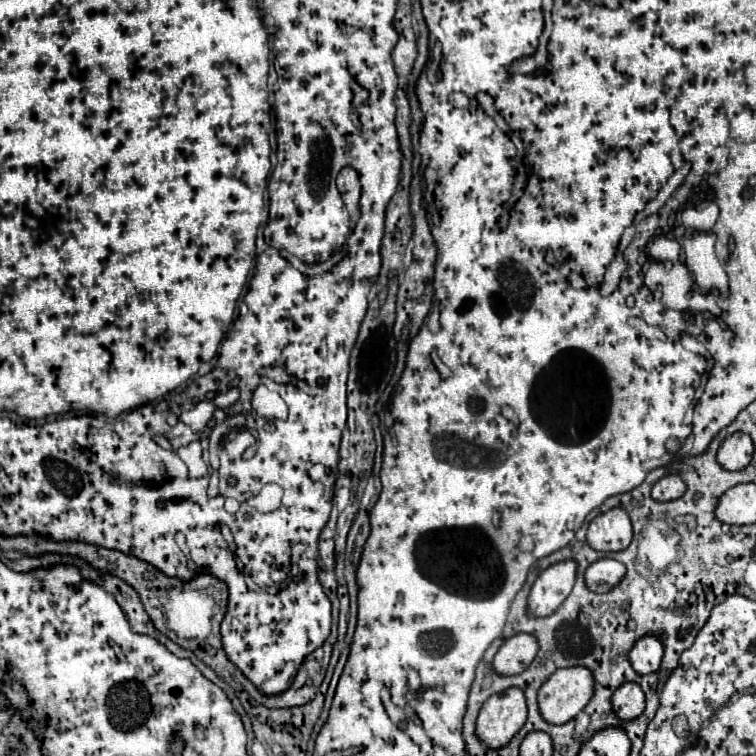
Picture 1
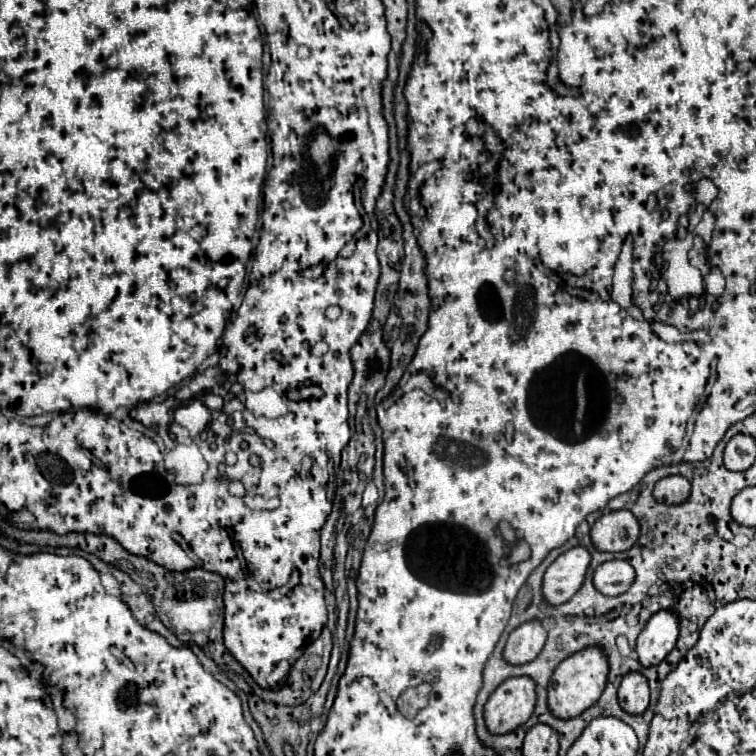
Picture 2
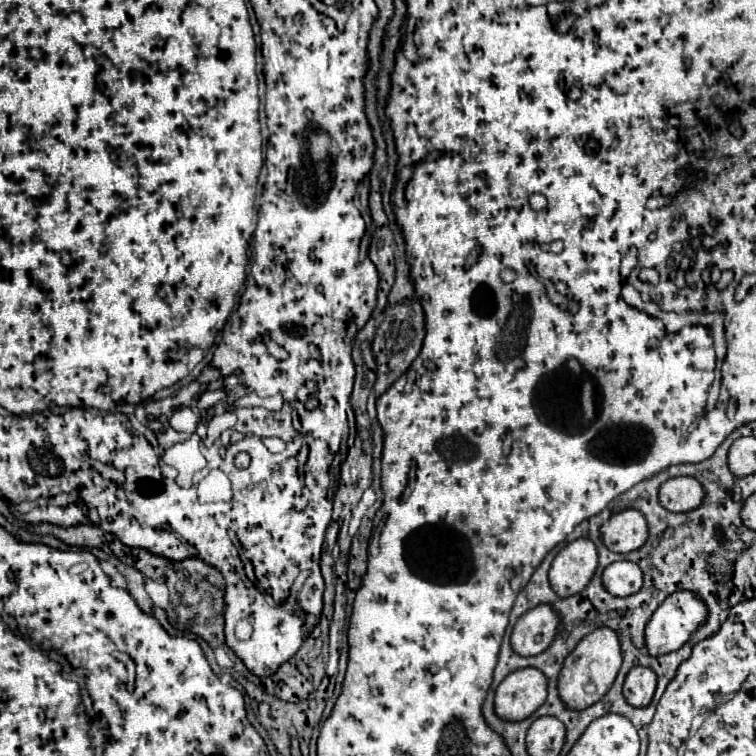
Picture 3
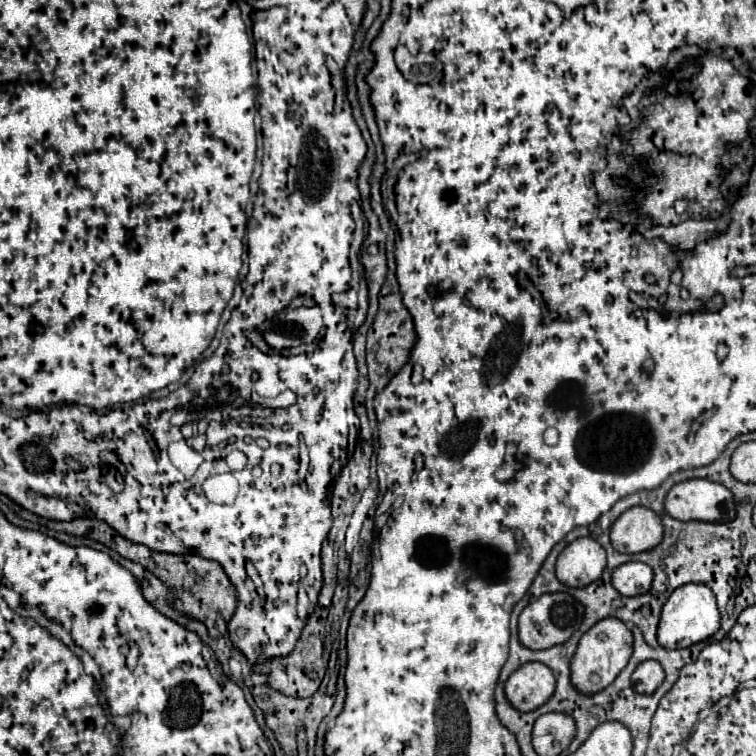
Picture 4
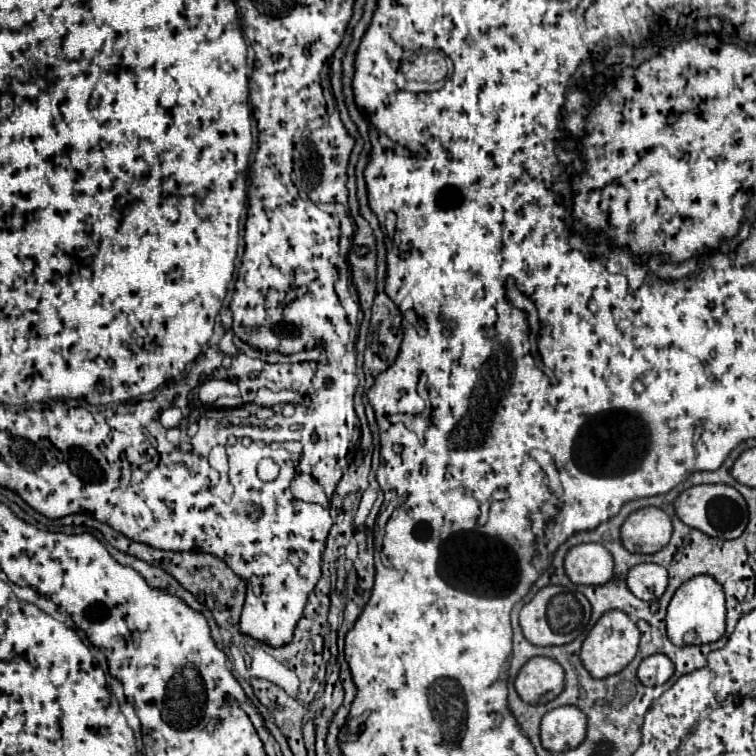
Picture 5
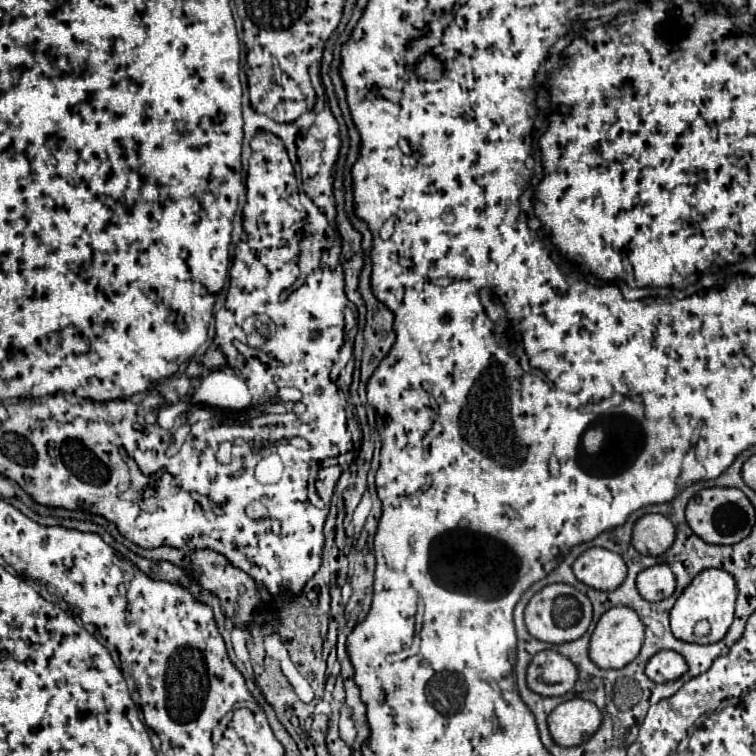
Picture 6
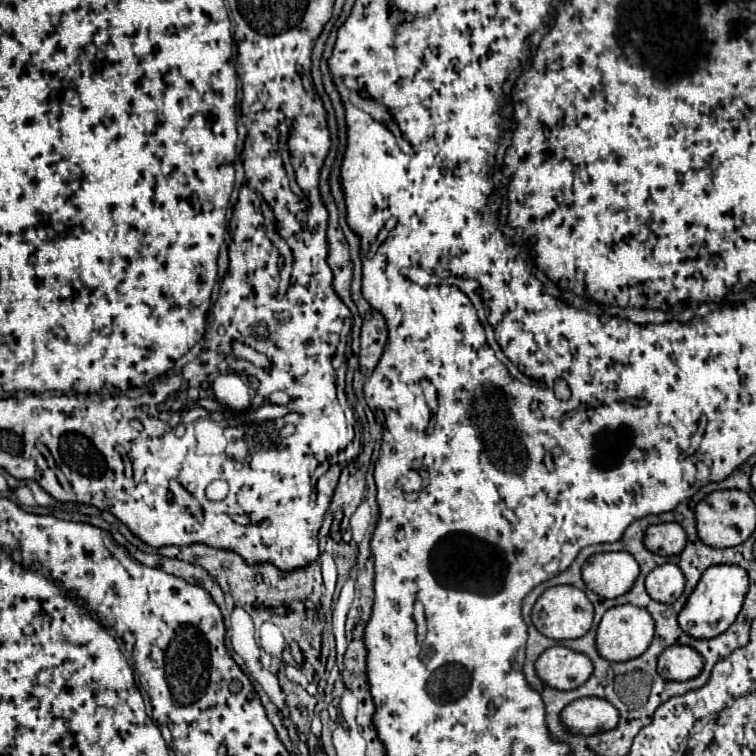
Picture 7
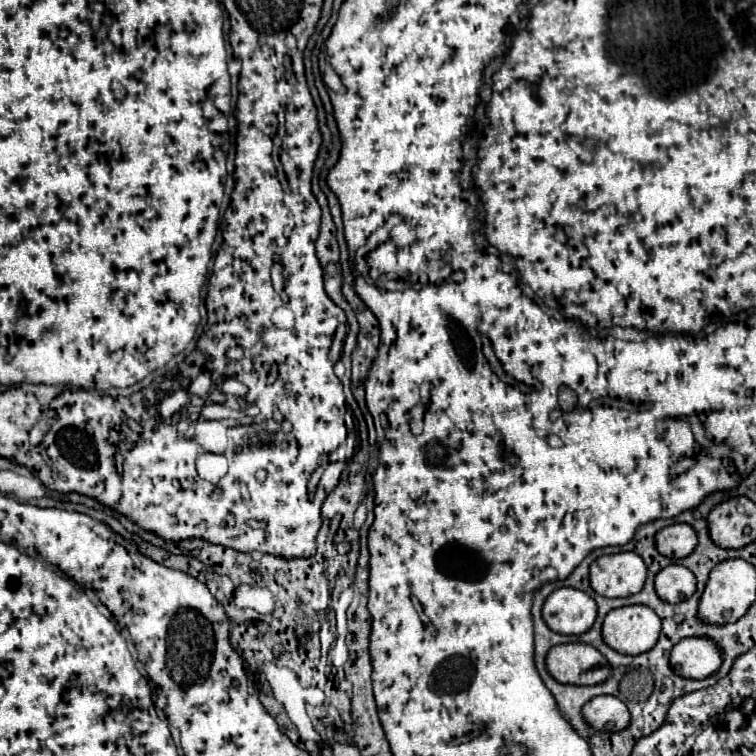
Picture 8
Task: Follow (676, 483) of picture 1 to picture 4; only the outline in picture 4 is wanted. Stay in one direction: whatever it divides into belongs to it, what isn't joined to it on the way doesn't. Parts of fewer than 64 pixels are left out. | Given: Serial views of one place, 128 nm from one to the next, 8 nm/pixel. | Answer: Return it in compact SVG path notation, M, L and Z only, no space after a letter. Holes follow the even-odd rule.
M684 480L670 488L664 500L666 514L676 520L728 522L736 516L732 494L708 480Z

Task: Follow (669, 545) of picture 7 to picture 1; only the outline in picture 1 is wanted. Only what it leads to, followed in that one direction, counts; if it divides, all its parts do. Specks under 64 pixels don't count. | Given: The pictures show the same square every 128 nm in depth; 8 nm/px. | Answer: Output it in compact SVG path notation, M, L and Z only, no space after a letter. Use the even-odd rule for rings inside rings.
M612 508L606 514L598 514L586 534L586 542L598 552L616 552L628 548L632 540L632 524L622 508Z

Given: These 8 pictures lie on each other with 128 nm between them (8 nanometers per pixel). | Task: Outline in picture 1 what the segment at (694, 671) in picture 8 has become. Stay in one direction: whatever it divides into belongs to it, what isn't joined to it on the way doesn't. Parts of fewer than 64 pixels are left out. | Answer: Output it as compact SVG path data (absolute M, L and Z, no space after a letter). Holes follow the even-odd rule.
M626 682L612 694L612 710L620 720L634 720L644 712L644 692L638 684Z

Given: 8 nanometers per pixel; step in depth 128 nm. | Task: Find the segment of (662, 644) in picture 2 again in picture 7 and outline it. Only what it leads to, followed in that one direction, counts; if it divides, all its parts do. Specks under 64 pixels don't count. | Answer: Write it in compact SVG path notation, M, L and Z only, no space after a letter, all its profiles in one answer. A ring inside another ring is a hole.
M718 564L718 566L708 568L678 614L680 628L692 638L710 640L710 638L720 636L736 620L746 592L748 592L748 574L742 568L728 566L728 564Z

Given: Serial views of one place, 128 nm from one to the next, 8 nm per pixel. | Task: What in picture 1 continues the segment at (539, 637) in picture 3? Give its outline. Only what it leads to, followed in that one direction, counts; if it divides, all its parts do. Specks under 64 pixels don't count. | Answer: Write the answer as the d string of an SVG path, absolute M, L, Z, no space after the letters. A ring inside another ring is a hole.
M516 634L508 638L502 648L496 652L492 666L500 676L514 676L524 672L538 652L538 644L534 636Z

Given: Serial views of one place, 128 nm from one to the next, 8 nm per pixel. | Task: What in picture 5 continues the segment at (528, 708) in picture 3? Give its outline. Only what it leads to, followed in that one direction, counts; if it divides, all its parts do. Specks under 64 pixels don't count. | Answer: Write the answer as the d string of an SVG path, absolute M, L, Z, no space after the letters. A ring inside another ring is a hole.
M536 656L520 668L514 688L526 704L546 704L564 690L564 670L554 660Z

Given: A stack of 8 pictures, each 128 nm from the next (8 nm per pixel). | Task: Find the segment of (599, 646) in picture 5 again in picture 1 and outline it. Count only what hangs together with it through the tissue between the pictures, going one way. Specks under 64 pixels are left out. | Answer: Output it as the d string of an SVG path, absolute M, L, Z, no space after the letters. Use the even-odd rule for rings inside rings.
M560 668L538 690L538 708L548 724L566 724L592 698L594 680L588 668Z

